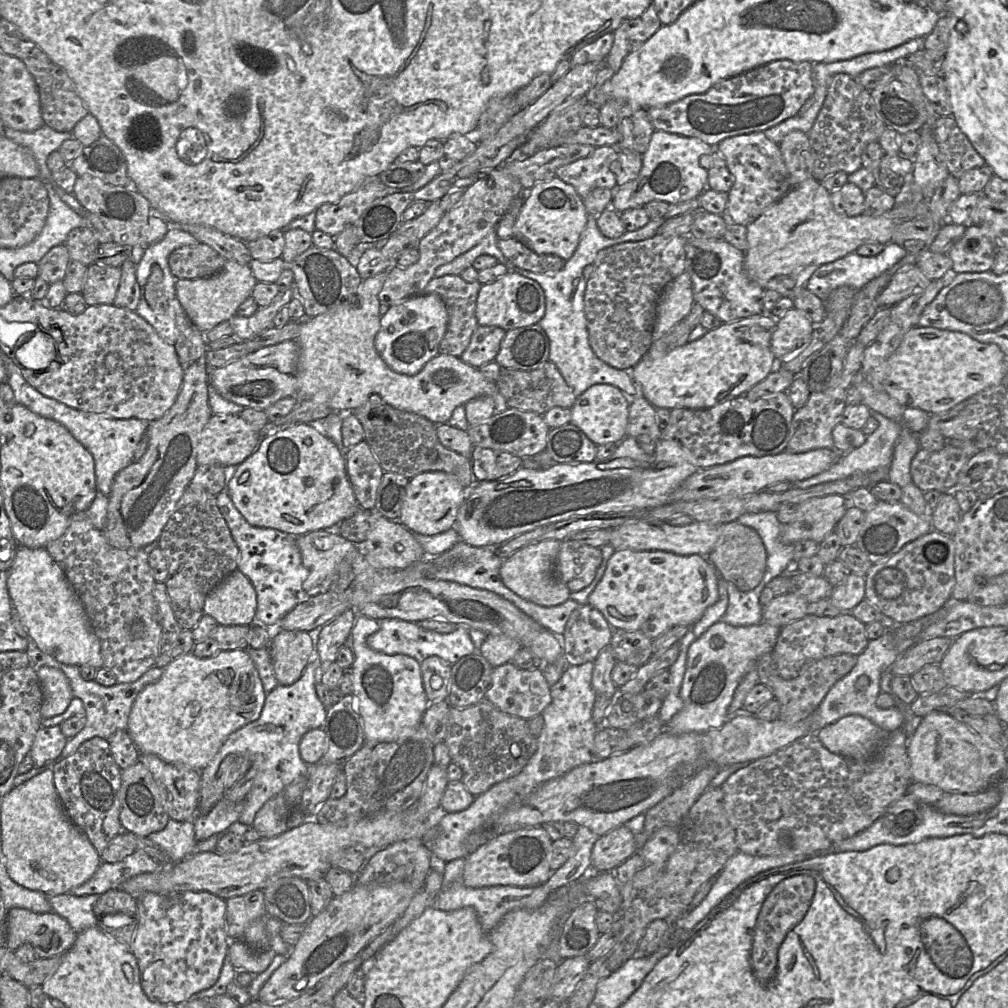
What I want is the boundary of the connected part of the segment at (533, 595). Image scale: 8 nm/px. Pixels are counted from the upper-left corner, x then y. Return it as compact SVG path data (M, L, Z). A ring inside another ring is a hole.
M544 540L523 547L504 560L500 568L503 584L521 598L535 604L550 607L564 603L571 594L568 586L555 575L555 562L561 541Z

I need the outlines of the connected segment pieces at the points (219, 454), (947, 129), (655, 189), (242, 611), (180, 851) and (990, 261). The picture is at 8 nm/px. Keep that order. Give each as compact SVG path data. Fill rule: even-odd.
M213 414L205 425L197 446L197 465L221 465L237 467L259 445L262 432L255 431L240 415Z
M953 116L938 117L934 123L934 135L950 175L960 179L966 171L986 165Z
M660 130L654 131L648 149L642 155L642 168L638 177L618 188L611 208L621 213L644 207L653 200L677 204L697 198L707 188L708 170L700 165L703 155L712 155L713 147L696 137L686 137Z
M239 569L227 576L207 596L204 615L213 617L219 625L247 625L255 622L256 590Z
M171 818L163 830L153 832L147 838L162 848L171 864L194 854L197 842L193 820L181 822Z
M973 223L966 224L961 239L947 255L952 260L952 272L992 271L997 248L987 234Z

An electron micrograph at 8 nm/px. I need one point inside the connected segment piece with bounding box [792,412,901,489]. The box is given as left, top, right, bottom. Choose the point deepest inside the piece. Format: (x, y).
(877, 452)

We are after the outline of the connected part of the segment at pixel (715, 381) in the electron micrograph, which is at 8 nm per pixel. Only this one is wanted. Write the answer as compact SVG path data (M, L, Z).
M762 313L731 323L722 323L703 337L687 342L659 358L645 355L630 371L638 393L655 408L707 409L745 395L776 367L771 336L776 319Z

